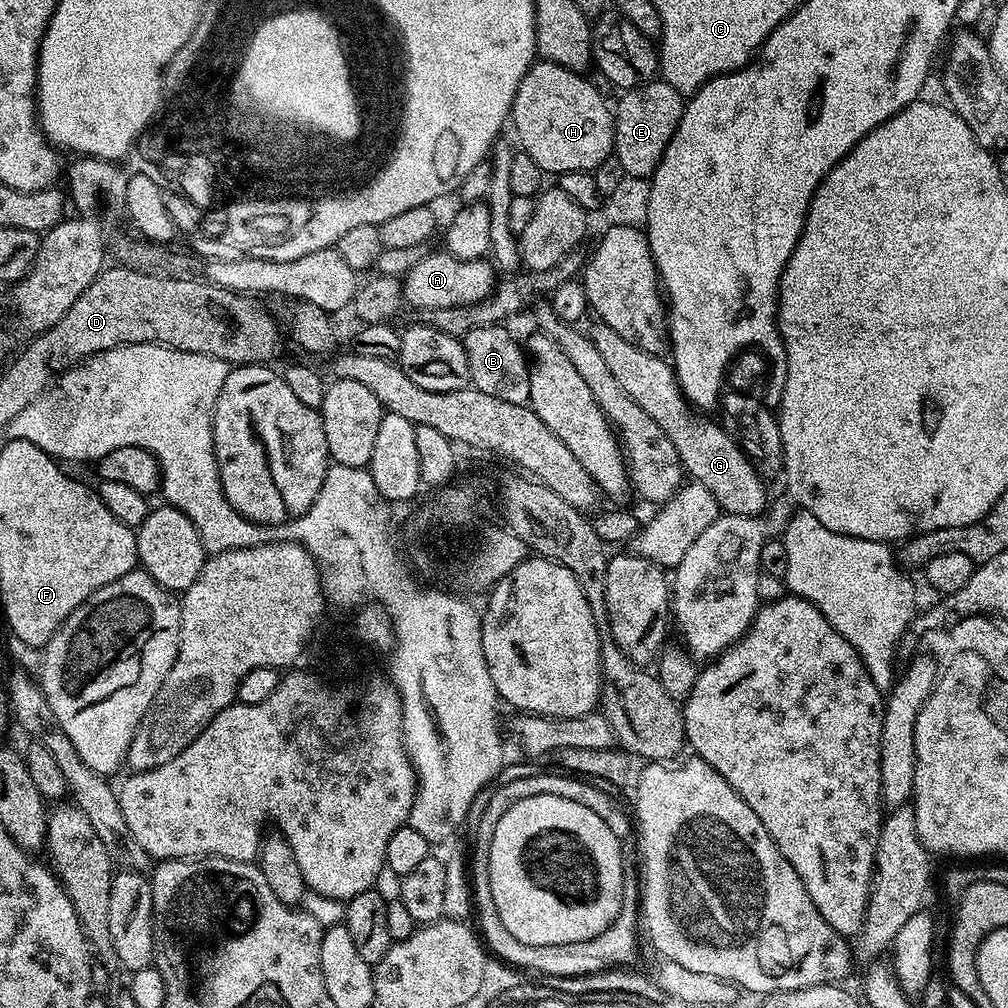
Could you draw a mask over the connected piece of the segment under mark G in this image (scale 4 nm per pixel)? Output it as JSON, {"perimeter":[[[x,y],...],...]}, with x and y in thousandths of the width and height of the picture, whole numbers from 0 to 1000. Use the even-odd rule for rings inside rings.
{"perimeter":[[[594,319],[588,322],[588,325],[582,326],[582,330],[594,353],[609,370],[609,376],[617,382],[617,387],[621,387],[621,391],[629,395],[629,399],[633,399],[633,403],[637,403],[637,407],[641,407],[641,411],[645,411],[645,415],[657,423],[657,427],[661,427],[665,438],[669,438],[673,446],[680,469],[708,490],[715,509],[724,512],[755,511],[762,500],[759,473],[752,470],[750,461],[730,441],[730,436],[723,433],[711,418],[709,421],[698,414],[701,412],[688,408],[675,380],[671,378],[666,360],[659,353],[650,353],[621,339],[621,335],[605,327],[605,323]]]}

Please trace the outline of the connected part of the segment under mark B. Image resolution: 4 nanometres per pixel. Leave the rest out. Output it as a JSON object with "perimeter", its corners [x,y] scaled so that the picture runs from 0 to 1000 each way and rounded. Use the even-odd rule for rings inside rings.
{"perimeter":[[[500,321],[474,323],[474,327],[466,327],[458,335],[464,375],[467,384],[478,387],[478,391],[486,391],[489,395],[498,395],[498,399],[524,401],[526,395],[526,367],[521,346],[508,334],[508,329]]]}

